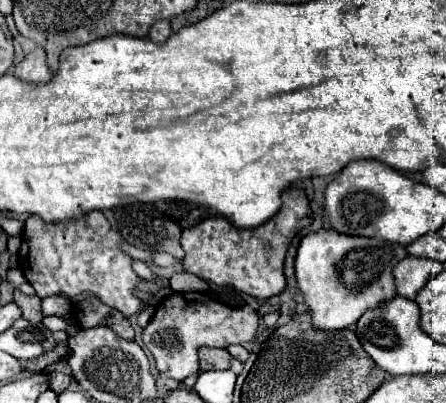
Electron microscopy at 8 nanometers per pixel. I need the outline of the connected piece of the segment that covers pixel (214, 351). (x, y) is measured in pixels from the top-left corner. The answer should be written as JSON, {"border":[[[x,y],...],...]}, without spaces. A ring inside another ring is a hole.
{"border":[[[201,348],[199,350],[201,370],[227,370],[229,360],[231,360],[231,354],[227,350],[219,350],[219,348]]]}

